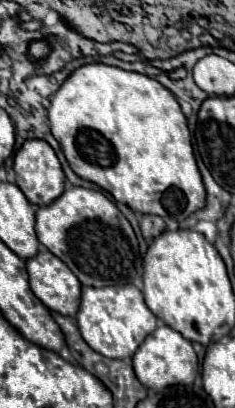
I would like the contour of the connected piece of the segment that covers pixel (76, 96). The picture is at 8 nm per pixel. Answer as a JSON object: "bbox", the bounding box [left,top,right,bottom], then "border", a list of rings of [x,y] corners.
{"bbox":[49,64,205,222],"border":[[[85,64],[77,68],[51,96],[49,124],[71,170],[79,178],[107,190],[117,202],[131,210],[161,218],[169,216],[183,222],[195,210],[205,206],[205,186],[195,162],[187,118],[181,112],[177,98],[157,80],[105,64]]]}

